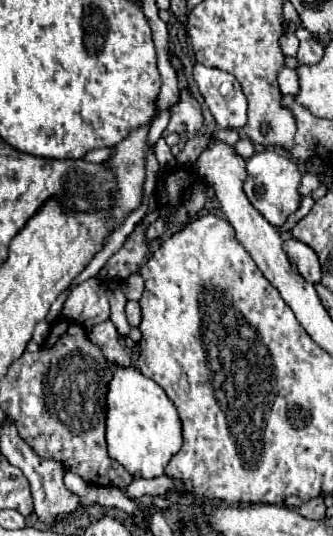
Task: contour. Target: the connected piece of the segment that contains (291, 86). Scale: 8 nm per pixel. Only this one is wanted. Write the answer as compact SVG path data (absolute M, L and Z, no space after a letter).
M283 67L279 73L277 73L277 83L279 83L279 89L283 93L289 93L289 95L297 95L299 91L299 85L297 85L297 73L289 67Z

